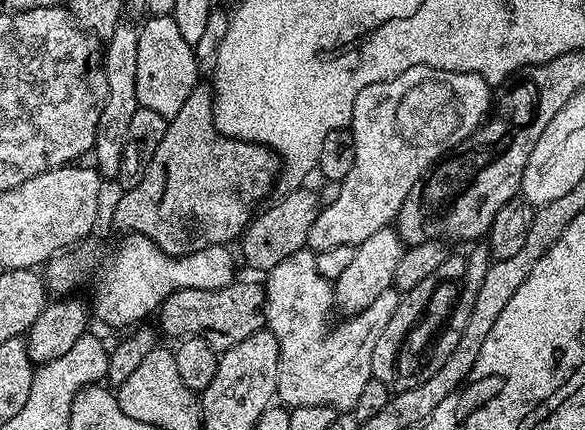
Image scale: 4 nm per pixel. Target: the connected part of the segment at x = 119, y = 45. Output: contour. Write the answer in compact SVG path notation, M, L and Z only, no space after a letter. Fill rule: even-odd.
M120 23L115 26L113 35L106 38L107 54L101 64L101 76L105 86L103 95L103 110L101 119L97 123L95 148L93 150L94 168L107 179L119 176L121 155L125 147L125 135L129 135L129 119L133 119L133 111L141 108L137 99L137 43L139 29L136 26Z

